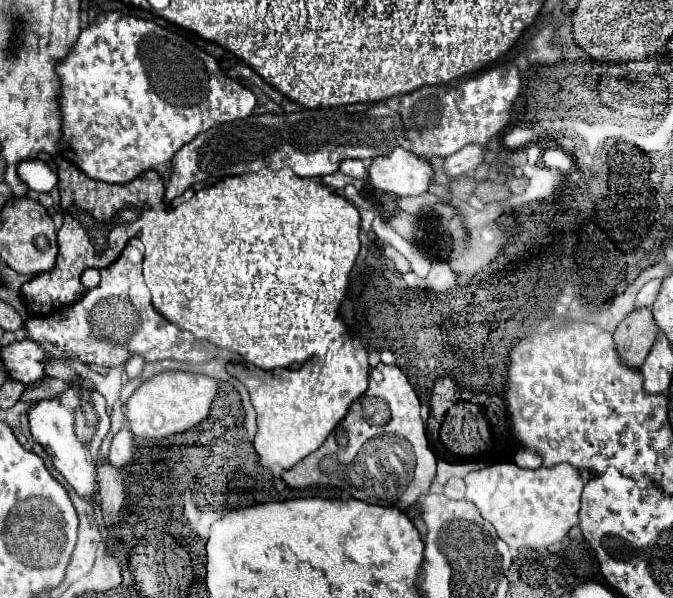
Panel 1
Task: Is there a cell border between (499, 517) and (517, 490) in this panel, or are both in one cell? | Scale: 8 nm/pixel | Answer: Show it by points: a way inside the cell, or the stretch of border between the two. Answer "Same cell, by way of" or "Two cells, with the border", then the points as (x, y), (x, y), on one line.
Same cell, by way of (497, 514)

